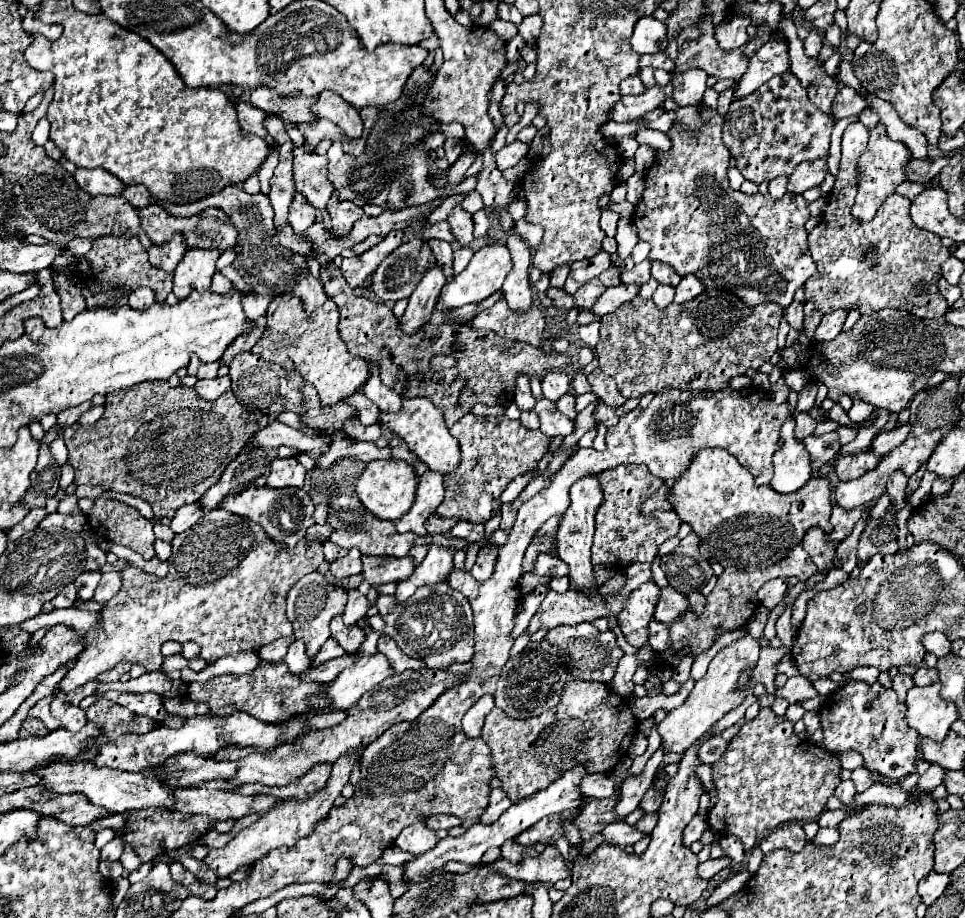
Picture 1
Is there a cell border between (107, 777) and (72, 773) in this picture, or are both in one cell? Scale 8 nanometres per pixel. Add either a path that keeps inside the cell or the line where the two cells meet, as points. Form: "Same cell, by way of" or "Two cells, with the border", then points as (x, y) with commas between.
Same cell, by way of (89, 775)

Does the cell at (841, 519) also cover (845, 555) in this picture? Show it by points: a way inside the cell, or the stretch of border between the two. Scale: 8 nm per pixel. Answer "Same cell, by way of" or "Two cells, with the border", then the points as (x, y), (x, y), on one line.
Two cells, with the border (841, 542), (850, 536), (854, 526), (862, 518), (868, 506)

